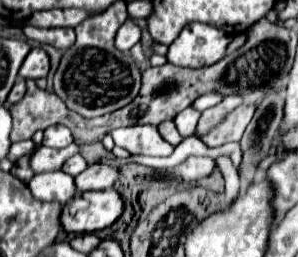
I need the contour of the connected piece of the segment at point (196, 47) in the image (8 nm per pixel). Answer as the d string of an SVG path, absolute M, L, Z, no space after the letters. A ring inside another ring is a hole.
M191 23L169 45L167 59L173 65L191 69L215 65L215 61L225 55L231 39L233 37L223 33L223 29L215 29L205 23Z

